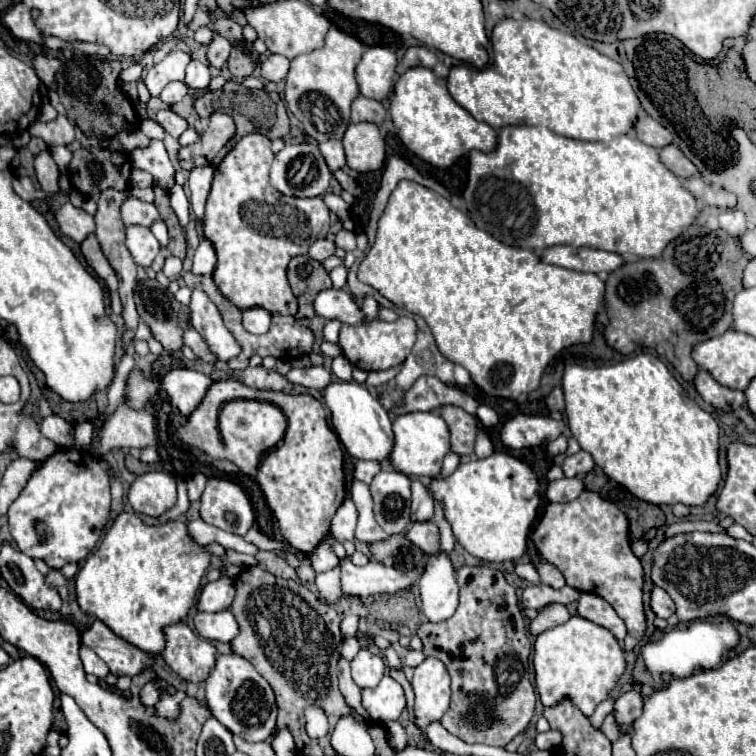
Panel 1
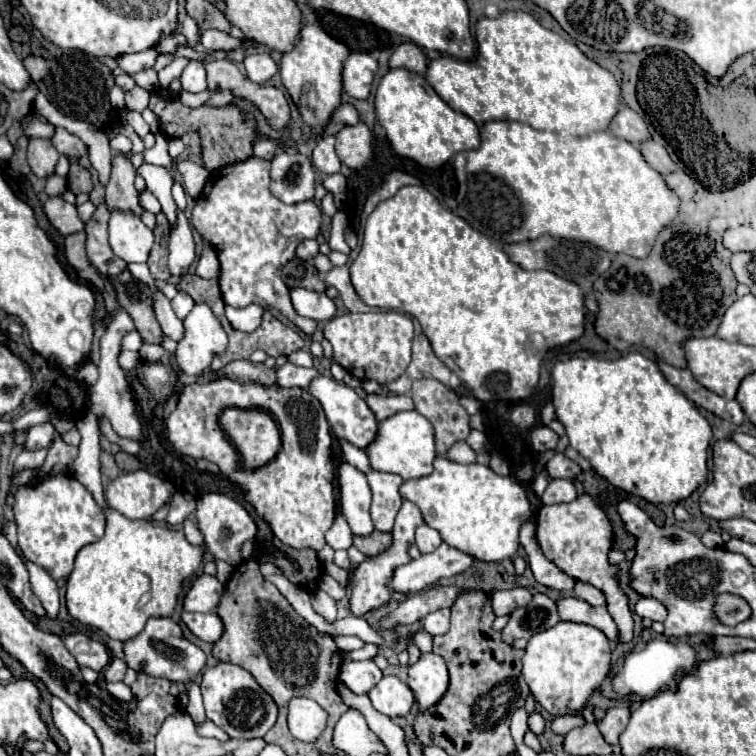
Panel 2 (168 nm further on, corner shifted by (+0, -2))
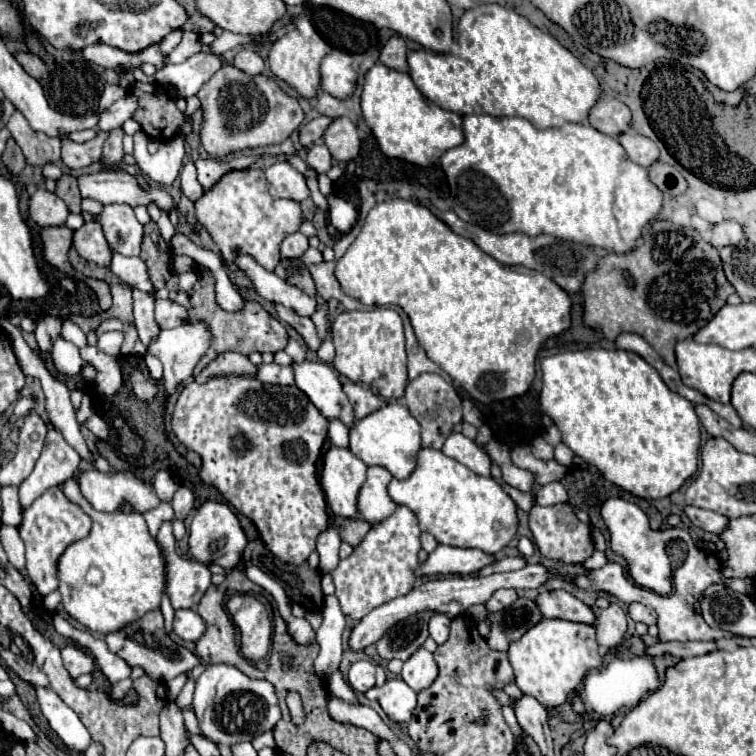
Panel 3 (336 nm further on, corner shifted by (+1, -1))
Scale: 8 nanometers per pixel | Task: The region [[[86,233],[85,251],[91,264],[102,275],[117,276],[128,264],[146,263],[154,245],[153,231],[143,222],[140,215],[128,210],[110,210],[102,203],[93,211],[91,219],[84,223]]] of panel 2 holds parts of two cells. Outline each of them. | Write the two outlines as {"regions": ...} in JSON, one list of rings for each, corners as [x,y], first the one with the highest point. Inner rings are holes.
{"regions":[[[[102,203],[93,211],[91,219],[84,223],[86,233],[85,251],[91,264],[97,268],[102,275],[117,276],[124,272],[128,263],[117,257],[108,240],[108,223],[110,208]]],[[[110,210],[108,240],[113,253],[128,264],[146,263],[154,245],[153,231],[128,210]]]]}

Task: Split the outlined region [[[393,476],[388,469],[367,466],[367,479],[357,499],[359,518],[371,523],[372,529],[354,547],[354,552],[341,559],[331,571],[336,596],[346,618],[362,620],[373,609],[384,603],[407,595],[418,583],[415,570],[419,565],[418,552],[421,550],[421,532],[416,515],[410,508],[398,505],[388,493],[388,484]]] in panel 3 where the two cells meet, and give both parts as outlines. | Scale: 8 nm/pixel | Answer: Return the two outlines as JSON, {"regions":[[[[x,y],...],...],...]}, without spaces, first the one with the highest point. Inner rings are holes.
{"regions":[[[[367,466],[367,479],[360,489],[357,499],[359,518],[372,526],[382,523],[396,511],[398,504],[388,493],[388,484],[393,476],[388,469],[379,466]]],[[[398,505],[396,511],[382,523],[372,526],[354,552],[341,559],[331,571],[336,596],[346,618],[362,620],[373,609],[384,603],[407,595],[418,583],[415,570],[419,565],[418,552],[421,550],[421,532],[416,515],[410,508]]]]}

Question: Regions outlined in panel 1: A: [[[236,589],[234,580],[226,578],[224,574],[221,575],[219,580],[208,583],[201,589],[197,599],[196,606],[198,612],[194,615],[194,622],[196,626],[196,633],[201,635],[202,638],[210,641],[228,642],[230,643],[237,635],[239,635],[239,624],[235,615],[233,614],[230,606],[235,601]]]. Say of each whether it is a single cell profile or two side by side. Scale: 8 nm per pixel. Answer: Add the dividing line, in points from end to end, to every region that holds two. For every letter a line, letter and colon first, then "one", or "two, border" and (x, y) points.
A: two, border (229, 609), (213, 612), (199, 611)

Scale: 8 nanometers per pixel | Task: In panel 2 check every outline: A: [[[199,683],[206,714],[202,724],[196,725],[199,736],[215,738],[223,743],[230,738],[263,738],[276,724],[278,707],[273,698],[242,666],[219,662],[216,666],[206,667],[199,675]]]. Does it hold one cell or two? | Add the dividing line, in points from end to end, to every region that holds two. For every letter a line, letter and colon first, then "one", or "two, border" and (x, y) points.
A: two, border (206, 719), (208, 718), (213, 721), (230, 737)

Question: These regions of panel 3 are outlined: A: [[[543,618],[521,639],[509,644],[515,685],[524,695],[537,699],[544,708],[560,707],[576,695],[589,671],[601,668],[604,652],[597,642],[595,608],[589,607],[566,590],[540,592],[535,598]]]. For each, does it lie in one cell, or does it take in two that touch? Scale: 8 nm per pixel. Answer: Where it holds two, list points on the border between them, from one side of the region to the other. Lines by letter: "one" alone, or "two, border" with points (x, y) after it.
A: two, border (543, 618), (563, 618), (594, 626)

